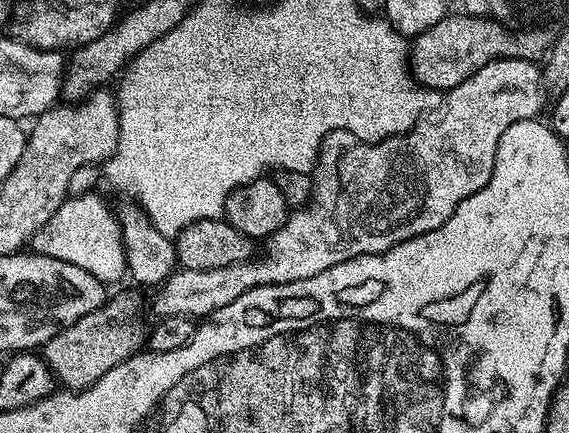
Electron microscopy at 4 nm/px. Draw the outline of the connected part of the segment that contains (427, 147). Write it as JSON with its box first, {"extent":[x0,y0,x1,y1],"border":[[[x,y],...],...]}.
{"extent":[156,58,545,320],"border":[[[500,58],[496,62],[486,64],[474,76],[470,76],[462,84],[458,84],[453,90],[447,91],[443,95],[444,103],[437,110],[432,110],[429,114],[424,114],[415,119],[412,125],[407,127],[399,134],[393,134],[387,138],[381,138],[380,141],[370,143],[362,142],[354,137],[349,130],[332,130],[327,134],[320,144],[320,153],[316,156],[316,165],[312,167],[310,173],[312,176],[312,197],[304,203],[303,206],[297,206],[289,213],[288,218],[267,239],[268,251],[259,258],[253,256],[246,262],[235,262],[226,268],[214,268],[213,270],[185,270],[177,269],[175,272],[167,275],[163,279],[164,287],[156,294],[157,315],[167,316],[170,314],[183,314],[193,320],[204,320],[216,313],[226,304],[230,304],[235,298],[244,294],[247,290],[253,290],[258,286],[277,286],[294,280],[304,280],[330,268],[339,262],[345,262],[351,258],[357,258],[359,254],[383,254],[385,250],[396,246],[400,242],[405,242],[411,238],[417,238],[419,234],[425,234],[431,230],[436,230],[444,223],[450,215],[456,210],[456,205],[462,200],[466,200],[474,192],[478,192],[490,180],[494,172],[494,160],[496,159],[496,149],[498,140],[510,124],[517,120],[526,120],[527,118],[536,118],[539,110],[544,106],[545,91],[542,89],[542,70],[537,63],[527,62],[521,58]]]}

